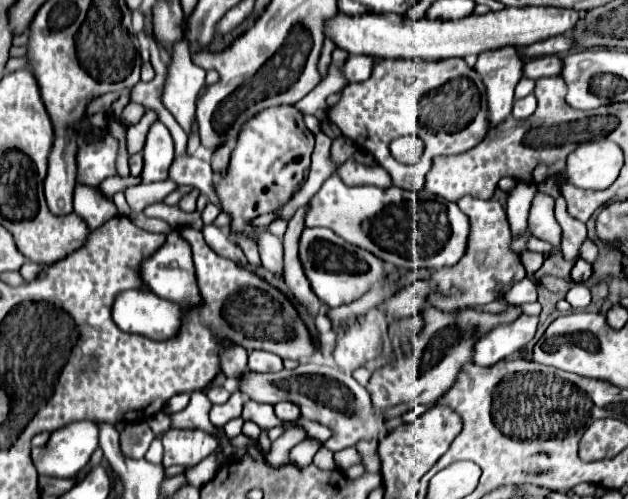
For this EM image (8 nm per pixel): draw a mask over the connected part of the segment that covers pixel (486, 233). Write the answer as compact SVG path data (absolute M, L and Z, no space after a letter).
M465 195L463 199L457 201L457 207L471 221L471 243L469 243L467 255L457 265L439 269L431 275L431 281L437 283L439 291L443 291L443 289L463 291L463 295L459 295L459 299L455 299L455 303L439 303L435 299L435 307L441 311L453 311L453 309L465 307L465 305L491 303L499 295L503 295L511 285L525 278L526 274L533 275L543 265L541 253L523 251L523 253L516 254L507 251L509 243L511 243L511 231L509 231L507 213L499 201L495 201L495 199L483 201L483 199L475 199L471 195Z

